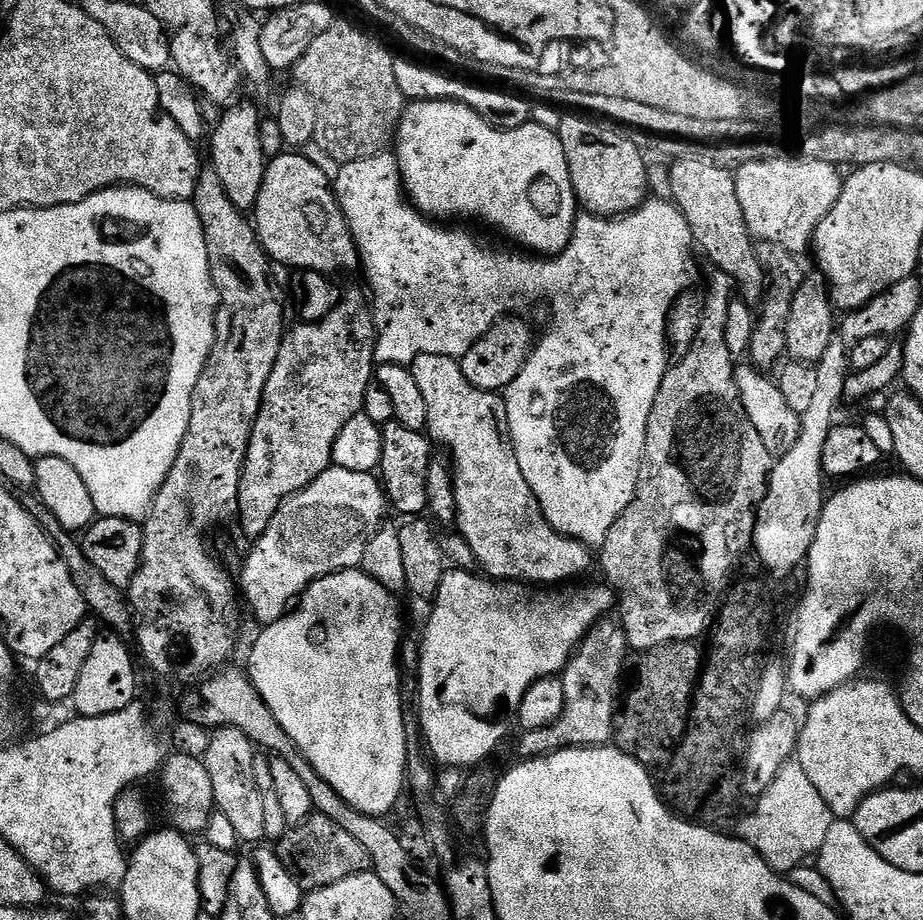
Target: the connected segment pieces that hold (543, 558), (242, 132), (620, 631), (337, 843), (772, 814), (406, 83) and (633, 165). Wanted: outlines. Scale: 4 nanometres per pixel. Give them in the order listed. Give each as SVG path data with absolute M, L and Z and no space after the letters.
M422 354L414 358L410 367L414 382L418 382L418 390L426 401L427 435L435 443L437 440L438 443L445 444L452 455L450 467L456 499L454 524L455 527L460 527L459 535L468 543L479 571L497 582L523 582L529 586L560 586L556 584L582 575L588 568L589 553L577 541L555 532L540 513L526 478L522 478L518 458L506 435L503 399L497 393L483 392L470 386L453 357Z
M232 106L227 109L228 112L220 121L216 124L216 129L211 129L210 138L212 134L212 164L210 164L211 171L216 172L218 176L218 182L222 184L222 190L226 192L226 198L230 200L236 207L237 211L248 214L253 211L258 202L258 190L262 190L262 178L264 177L264 169L266 167L266 157L262 154L262 142L260 141L260 122L262 119L262 113L256 108L236 108L237 106Z
M608 618L601 619L599 622L593 624L592 629L588 631L588 635L584 637L583 640L580 641L578 647L575 649L574 655L571 660L568 661L568 664L564 667L564 671L562 673L562 683L564 686L564 705L562 706L562 712L557 720L553 721L552 724L547 724L545 728L539 728L538 730L534 730L533 732L521 731L520 741L516 744L516 752L517 757L520 758L531 758L534 756L548 756L551 752L561 752L563 748L599 748L601 746L607 745L609 741L613 739L612 734L612 725L614 723L614 713L618 708L618 697L622 692L622 684L620 688L620 675L625 675L626 672L626 664L624 668L624 659L630 655L630 649L628 647L628 639L626 638L626 634L624 633L624 629L620 627L619 623L613 622L612 624L608 621Z
M319 814L307 816L302 823L291 825L275 841L274 851L289 874L304 890L325 888L334 882L342 882L342 878L367 872L370 868L370 857L366 850L362 850L362 842L358 842L351 834L346 834L346 830L338 826L338 822L330 822L330 818Z
M798 762L783 764L757 800L754 810L739 824L736 834L755 849L773 871L789 873L803 863L804 856L819 851L834 817Z
M394 60L395 81L404 95L405 101L414 100L453 100L474 110L490 126L514 130L532 120L531 103L527 104L520 96L511 96L508 92L495 92L492 88L475 88L472 84L463 84L452 76L443 76L432 68L423 68L420 64L411 64L408 60Z
M568 114L559 121L558 135L566 154L572 192L576 203L587 215L611 218L624 216L645 203L644 191L648 188L648 168L644 165L645 153L639 152L627 135L619 136L617 129L591 124L580 114Z

